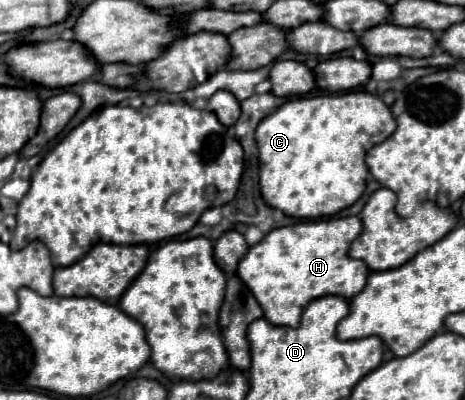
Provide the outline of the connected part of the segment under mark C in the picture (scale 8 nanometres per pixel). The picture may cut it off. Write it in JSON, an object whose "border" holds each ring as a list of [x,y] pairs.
{"border":[[[348,91],[336,95],[316,95],[290,99],[264,117],[256,129],[260,159],[260,191],[264,201],[282,213],[298,219],[320,219],[336,215],[354,205],[366,187],[366,151],[384,143],[396,131],[396,119],[384,101],[368,91]]]}

